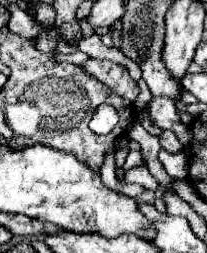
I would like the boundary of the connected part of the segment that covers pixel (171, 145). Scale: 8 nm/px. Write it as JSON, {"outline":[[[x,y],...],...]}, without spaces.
{"outline":[[[163,130],[163,132],[161,132],[159,142],[161,142],[161,148],[165,148],[165,150],[171,152],[171,154],[175,154],[175,152],[179,152],[179,150],[183,148],[181,142],[177,140],[177,136],[175,136],[173,132],[169,132],[169,130]]]}

